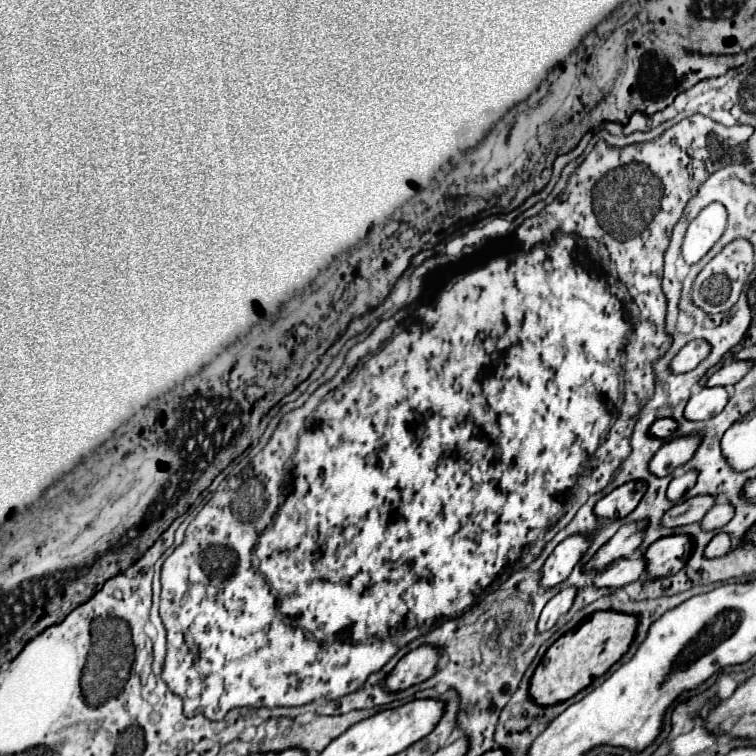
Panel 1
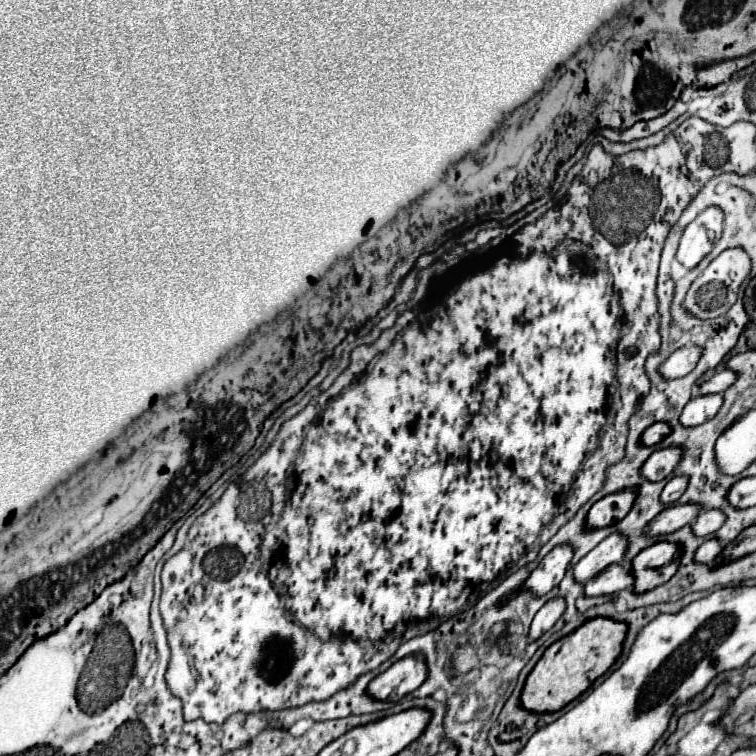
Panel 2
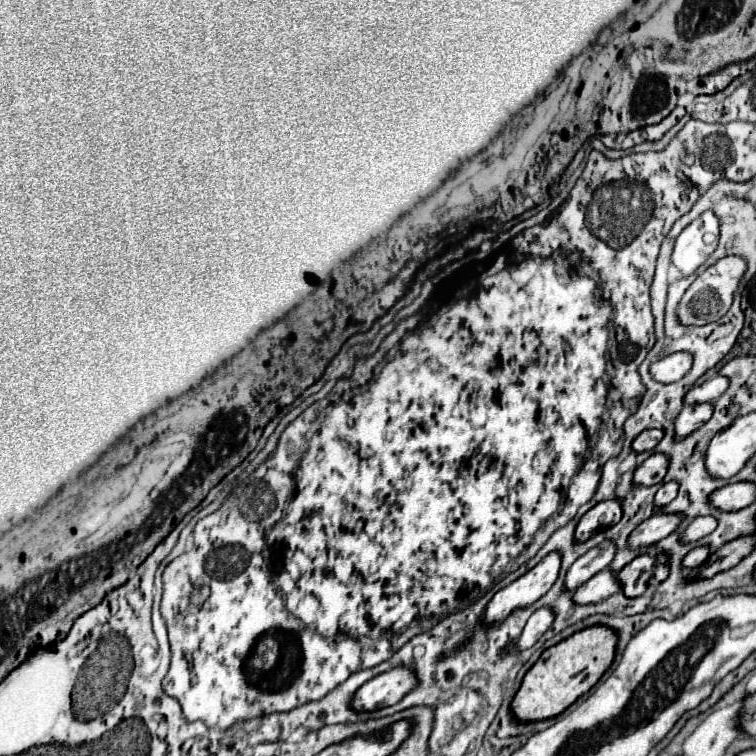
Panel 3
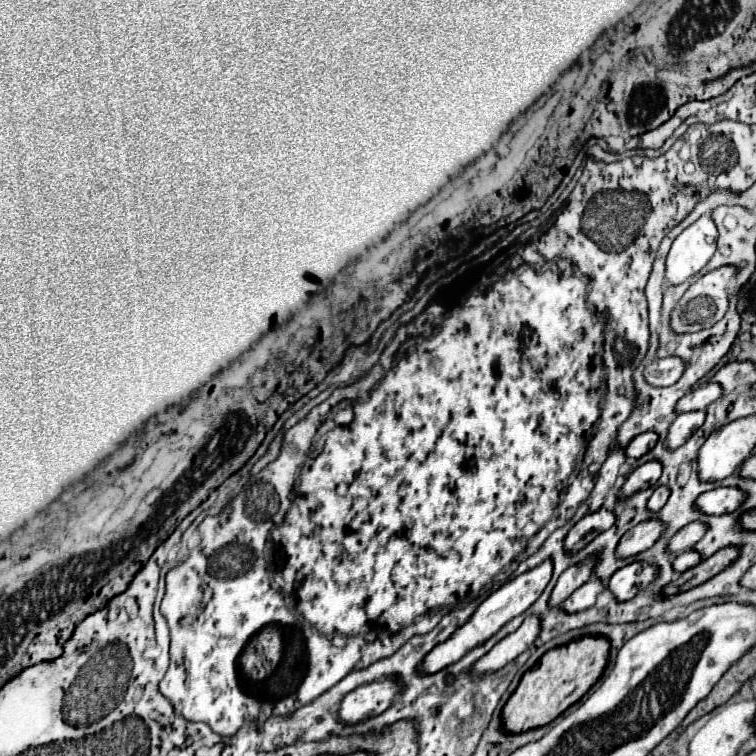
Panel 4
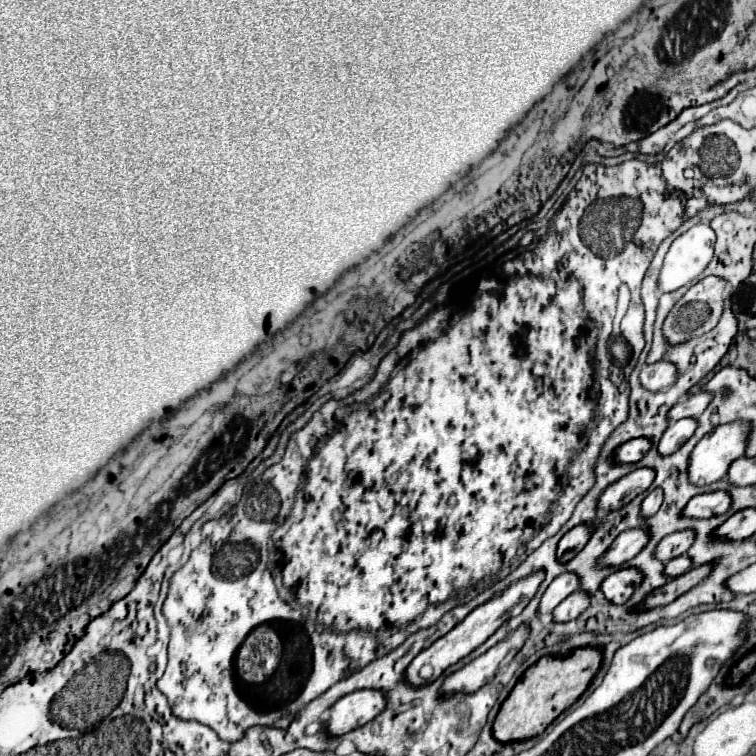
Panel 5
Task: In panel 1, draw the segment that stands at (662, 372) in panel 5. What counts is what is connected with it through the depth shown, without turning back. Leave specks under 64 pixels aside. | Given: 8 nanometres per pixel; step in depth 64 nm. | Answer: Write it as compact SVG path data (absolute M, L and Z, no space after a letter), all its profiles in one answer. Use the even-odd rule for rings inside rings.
M690 340L670 362L672 372L682 374L682 372L690 372L694 370L708 354L710 354L712 346L706 340Z

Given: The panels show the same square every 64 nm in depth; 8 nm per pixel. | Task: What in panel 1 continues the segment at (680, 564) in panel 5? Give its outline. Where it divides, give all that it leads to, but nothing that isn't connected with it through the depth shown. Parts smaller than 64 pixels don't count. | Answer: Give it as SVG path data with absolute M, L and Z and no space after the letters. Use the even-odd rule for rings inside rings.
M718 532L712 542L706 546L704 556L706 558L718 558L718 556L726 556L732 550L732 536L726 532Z

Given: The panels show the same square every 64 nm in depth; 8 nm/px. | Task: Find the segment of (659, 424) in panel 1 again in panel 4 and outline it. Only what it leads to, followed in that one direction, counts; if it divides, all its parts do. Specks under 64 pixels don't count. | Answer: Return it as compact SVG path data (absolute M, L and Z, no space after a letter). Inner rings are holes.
M644 432L640 436L636 436L628 448L626 448L626 456L632 456L632 458L640 458L642 454L646 454L648 450L652 450L658 442L658 434L656 432Z

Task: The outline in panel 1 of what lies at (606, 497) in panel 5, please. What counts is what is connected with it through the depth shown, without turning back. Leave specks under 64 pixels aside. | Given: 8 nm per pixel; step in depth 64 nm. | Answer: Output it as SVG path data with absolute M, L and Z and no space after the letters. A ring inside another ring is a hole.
M694 432L688 436L668 440L652 458L650 470L656 476L668 476L668 474L674 474L676 470L680 472L680 468L696 454L702 438L704 436L700 432Z

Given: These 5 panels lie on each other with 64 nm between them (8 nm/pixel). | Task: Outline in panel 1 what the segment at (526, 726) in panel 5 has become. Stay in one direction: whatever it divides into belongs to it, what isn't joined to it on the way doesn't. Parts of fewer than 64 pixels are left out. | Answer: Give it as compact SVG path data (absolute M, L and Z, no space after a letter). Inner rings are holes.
M602 610L590 616L580 626L572 628L564 636L560 636L544 654L542 662L538 664L530 692L536 704L556 704L572 698L576 692L584 690L590 684L590 678L602 676L614 662L618 662L630 648L638 628L638 616L616 612L616 610Z

